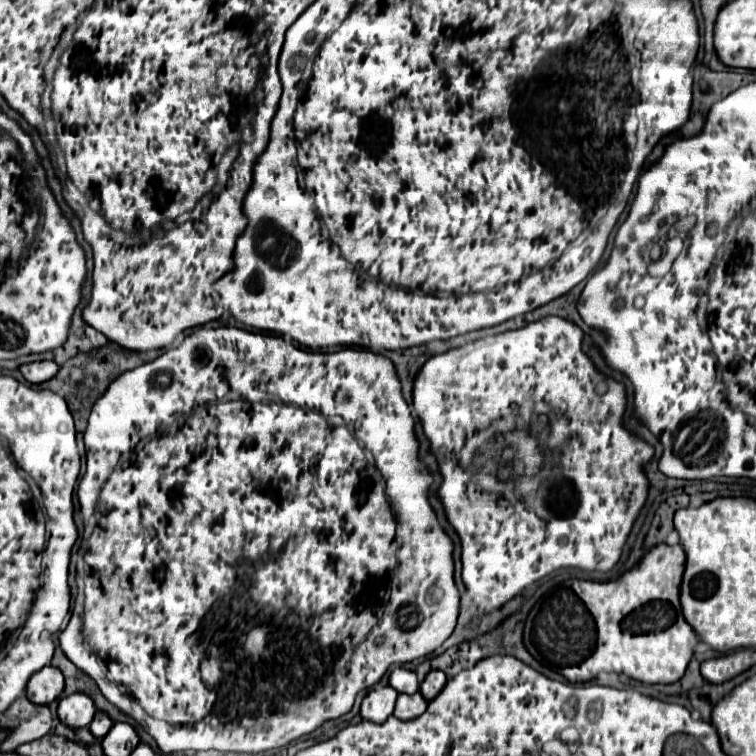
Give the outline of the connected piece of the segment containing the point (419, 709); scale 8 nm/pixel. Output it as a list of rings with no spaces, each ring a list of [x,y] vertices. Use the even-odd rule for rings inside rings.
[[[420,692],[416,694],[400,694],[396,700],[396,708],[394,708],[394,716],[400,720],[412,720],[418,718],[424,710],[426,710],[428,702],[422,698]]]

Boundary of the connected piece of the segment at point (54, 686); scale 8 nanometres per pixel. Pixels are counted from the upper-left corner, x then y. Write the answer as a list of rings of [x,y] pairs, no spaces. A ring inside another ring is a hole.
[[[46,666],[28,680],[26,694],[36,704],[50,704],[62,694],[62,690],[64,690],[62,672],[56,666]]]

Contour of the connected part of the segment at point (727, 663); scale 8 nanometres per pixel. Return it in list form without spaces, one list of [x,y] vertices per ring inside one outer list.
[[[740,650],[740,652],[734,652],[730,656],[720,656],[720,658],[714,658],[714,660],[706,660],[700,668],[702,676],[712,682],[712,684],[722,684],[734,676],[738,676],[740,672],[748,670],[752,666],[752,660],[750,656]]]

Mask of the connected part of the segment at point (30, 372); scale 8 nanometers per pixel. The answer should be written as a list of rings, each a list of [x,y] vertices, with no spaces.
[[[32,362],[32,364],[20,366],[20,372],[30,384],[42,384],[42,382],[52,380],[58,374],[58,364],[54,364],[54,362]]]

